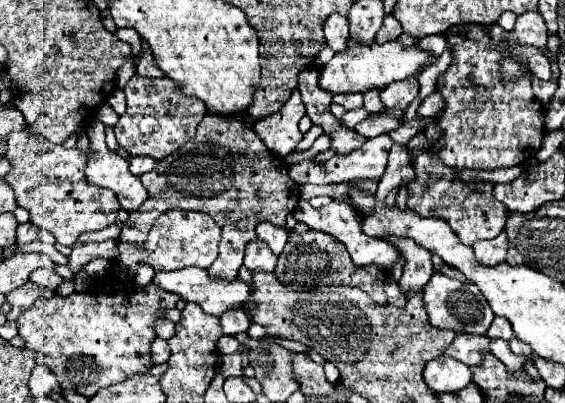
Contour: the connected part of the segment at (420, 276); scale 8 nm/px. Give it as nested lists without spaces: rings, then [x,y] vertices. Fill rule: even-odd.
[[[390,240],[390,242],[392,242],[392,244],[404,254],[404,258],[406,258],[406,266],[404,266],[404,272],[402,272],[402,278],[400,278],[398,286],[400,286],[402,296],[408,298],[410,292],[420,292],[420,290],[428,284],[430,276],[434,274],[432,256],[428,256],[428,254],[424,252],[424,248],[412,244],[410,240],[406,240],[406,242],[400,240],[400,244],[396,244],[396,240]]]

